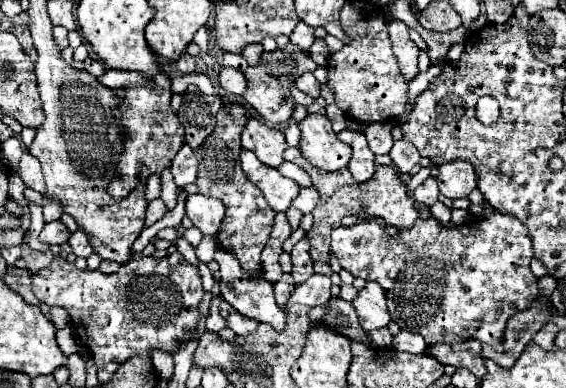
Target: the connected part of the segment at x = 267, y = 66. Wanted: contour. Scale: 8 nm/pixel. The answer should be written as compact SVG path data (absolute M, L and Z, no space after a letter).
M287 44L285 50L275 50L275 52L263 52L261 60L257 66L249 66L245 70L247 76L247 90L243 98L259 112L261 118L265 118L269 124L283 124L291 120L293 110L295 110L295 100L291 96L291 84L297 82L297 78L305 72L313 72L317 64L313 62L311 54L301 50L295 44Z

